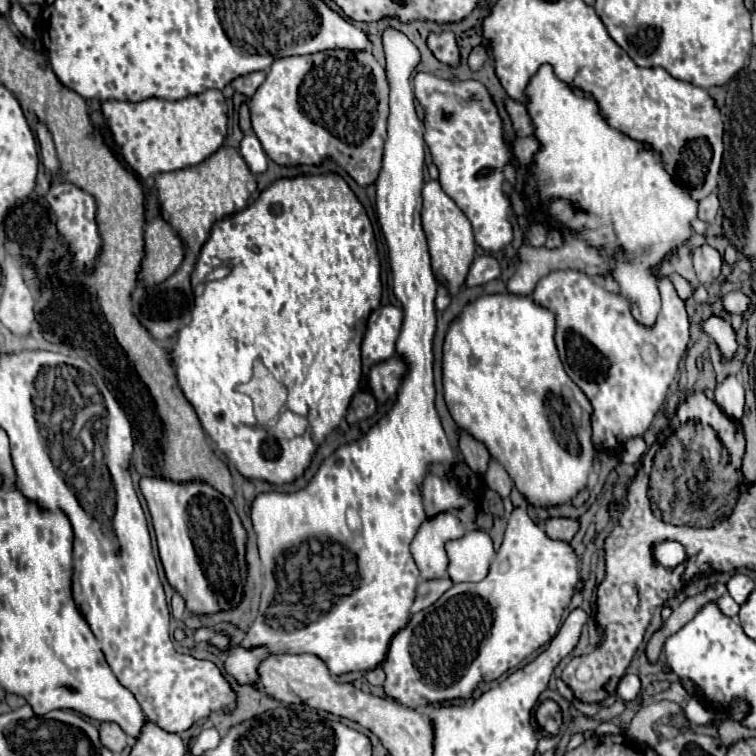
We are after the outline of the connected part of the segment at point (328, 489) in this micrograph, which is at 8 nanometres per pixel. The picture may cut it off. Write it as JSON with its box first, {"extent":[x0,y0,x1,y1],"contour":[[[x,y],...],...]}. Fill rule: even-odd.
{"extent":[224,27,454,685],"contour":[[[388,27],[384,31],[384,53],[390,81],[390,117],[382,169],[376,179],[376,209],[388,241],[394,295],[404,309],[404,323],[396,343],[396,353],[408,363],[410,371],[402,381],[398,399],[390,413],[384,415],[362,439],[342,445],[326,457],[304,489],[294,493],[268,491],[256,495],[252,501],[252,523],[258,535],[258,549],[264,567],[264,589],[256,621],[250,625],[244,641],[240,641],[224,659],[224,673],[234,677],[238,685],[256,685],[260,679],[258,665],[266,657],[282,653],[312,653],[326,663],[330,675],[370,671],[384,661],[392,635],[408,623],[410,605],[416,599],[420,571],[410,553],[410,541],[412,535],[416,535],[416,527],[420,527],[426,519],[420,485],[428,473],[428,465],[438,461],[450,463],[454,457],[434,407],[432,337],[436,331],[434,297],[438,285],[430,269],[430,255],[420,223],[424,127],[416,117],[412,93],[412,75],[416,75],[420,51],[404,33]],[[352,505],[358,507],[362,517],[362,533],[352,533],[346,525],[346,509]]]}

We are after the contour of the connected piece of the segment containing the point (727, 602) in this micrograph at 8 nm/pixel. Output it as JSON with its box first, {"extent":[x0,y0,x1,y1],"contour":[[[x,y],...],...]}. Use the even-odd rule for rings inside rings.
{"extent":[716,593,740,617],"contour":[[[724,593],[724,595],[716,601],[716,605],[718,605],[718,609],[720,609],[724,615],[728,615],[728,617],[736,617],[736,615],[738,615],[738,609],[740,609],[740,605],[738,605],[728,593]]]}

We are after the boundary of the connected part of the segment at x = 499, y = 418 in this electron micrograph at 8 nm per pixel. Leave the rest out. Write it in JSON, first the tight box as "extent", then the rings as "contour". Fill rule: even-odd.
{"extent":[444,293,596,507],"contour":[[[508,293],[482,295],[464,307],[462,315],[450,325],[444,343],[444,397],[452,419],[460,429],[486,445],[488,453],[510,475],[514,487],[536,507],[568,503],[586,489],[596,455],[590,427],[592,405],[566,375],[554,345],[554,329],[556,319],[552,311],[538,307],[532,297]]]}

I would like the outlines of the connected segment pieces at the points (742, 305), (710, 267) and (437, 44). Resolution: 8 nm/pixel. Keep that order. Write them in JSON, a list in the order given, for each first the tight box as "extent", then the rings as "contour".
[{"extent":[722,291,752,315],"contour":[[[730,291],[722,297],[722,305],[724,305],[726,315],[740,315],[752,307],[752,301],[740,291]]]},{"extent":[694,245,722,285],"contour":[[[702,245],[694,251],[694,271],[700,283],[708,285],[714,279],[718,279],[720,267],[722,267],[722,255],[714,247]]]},{"extent":[428,31,460,65],"contour":[[[442,31],[442,33],[432,33],[428,37],[428,47],[432,49],[432,53],[436,55],[436,59],[440,59],[442,63],[448,65],[458,65],[460,55],[458,55],[458,45],[452,33]]]}]

